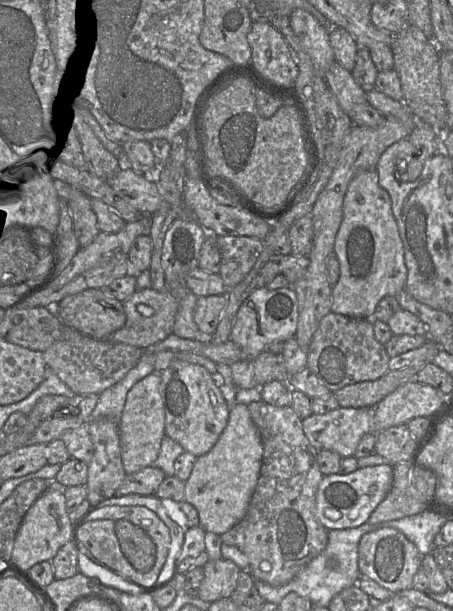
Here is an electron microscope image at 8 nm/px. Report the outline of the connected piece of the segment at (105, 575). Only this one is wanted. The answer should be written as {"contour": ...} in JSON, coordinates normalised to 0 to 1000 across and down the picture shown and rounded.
{"contour":[[[172,885],[163,894],[170,900],[172,935],[185,943],[212,949],[230,959],[245,961],[283,972],[331,972],[327,966],[309,962],[307,957],[294,954],[283,946],[260,941],[256,936],[227,926]]]}

